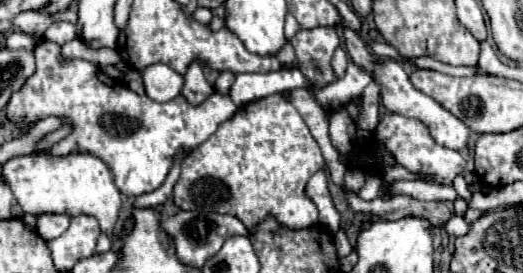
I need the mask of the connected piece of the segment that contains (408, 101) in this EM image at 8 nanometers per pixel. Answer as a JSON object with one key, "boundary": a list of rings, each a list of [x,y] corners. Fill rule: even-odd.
{"boundary":[[[345,29],[345,41],[347,41],[347,51],[353,59],[353,63],[361,69],[365,69],[367,73],[373,75],[373,81],[379,85],[381,89],[381,101],[383,105],[391,111],[391,113],[397,113],[397,115],[403,115],[403,117],[415,117],[419,121],[423,121],[429,131],[431,131],[431,137],[443,145],[443,147],[449,147],[449,149],[455,149],[455,151],[463,151],[467,149],[469,145],[469,135],[471,131],[467,129],[467,125],[463,121],[459,121],[453,113],[449,113],[447,109],[443,109],[437,101],[433,101],[431,97],[427,97],[425,93],[417,91],[411,81],[409,81],[409,75],[407,71],[403,69],[403,63],[395,61],[395,59],[387,59],[387,61],[375,61],[373,55],[367,51],[365,43],[361,41],[361,37],[351,31],[351,29]]]}

